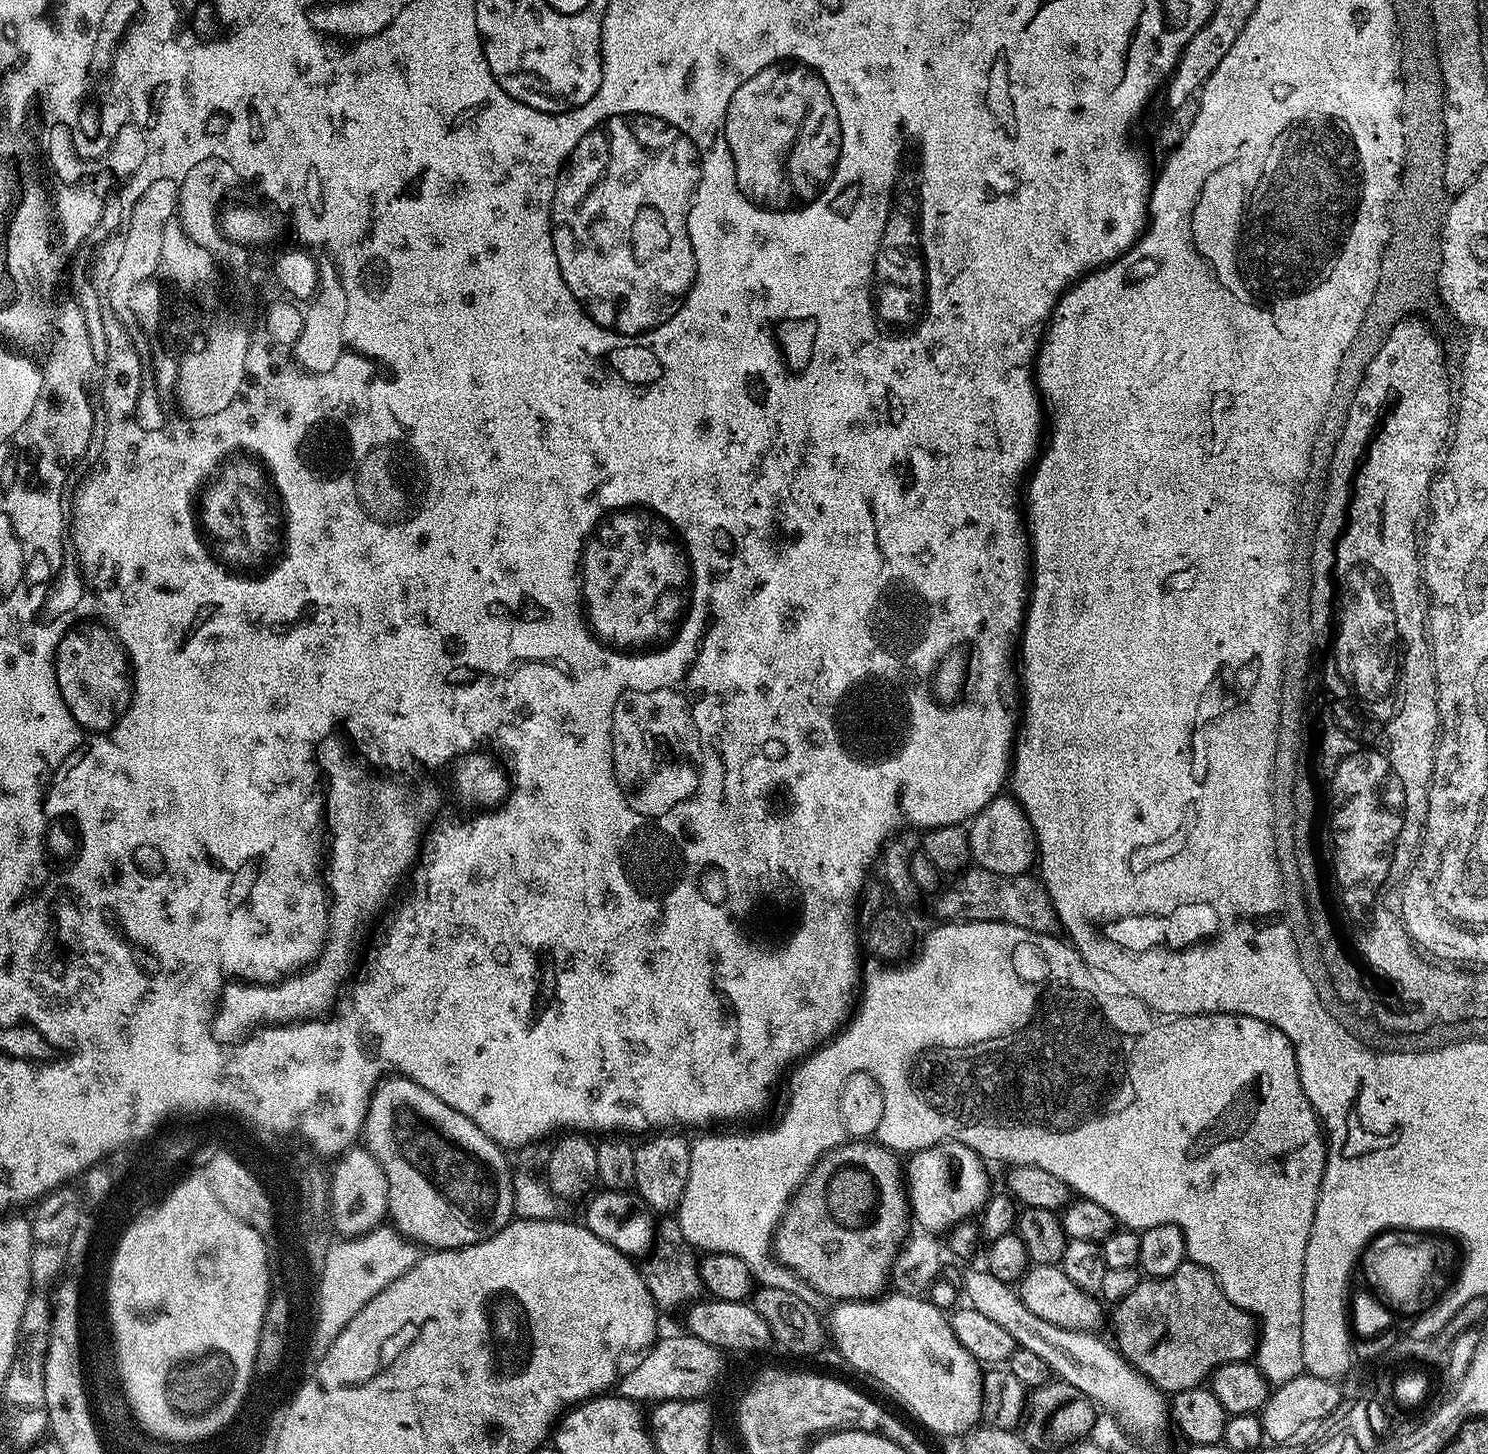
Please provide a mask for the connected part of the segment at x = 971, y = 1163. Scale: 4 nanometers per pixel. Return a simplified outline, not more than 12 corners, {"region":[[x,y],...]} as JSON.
{"region":[[947,1140],[906,1164],[915,1223],[944,1234],[983,1212],[985,1161]]}

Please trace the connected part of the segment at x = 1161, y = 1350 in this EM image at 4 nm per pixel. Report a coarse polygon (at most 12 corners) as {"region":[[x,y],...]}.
{"region":[[1186,1262],[1116,1305],[1115,1347],[1165,1394],[1252,1360],[1258,1320]]}

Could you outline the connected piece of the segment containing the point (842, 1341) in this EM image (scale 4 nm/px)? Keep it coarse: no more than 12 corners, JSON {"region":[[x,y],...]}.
{"region":[[835,1305],[830,1332],[930,1431],[984,1415],[984,1372],[945,1309]]}

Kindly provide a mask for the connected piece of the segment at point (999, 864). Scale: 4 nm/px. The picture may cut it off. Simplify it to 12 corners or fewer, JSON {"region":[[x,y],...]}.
{"region":[[1013,795],[973,817],[975,865],[1021,876],[1036,862],[1032,822]]}

